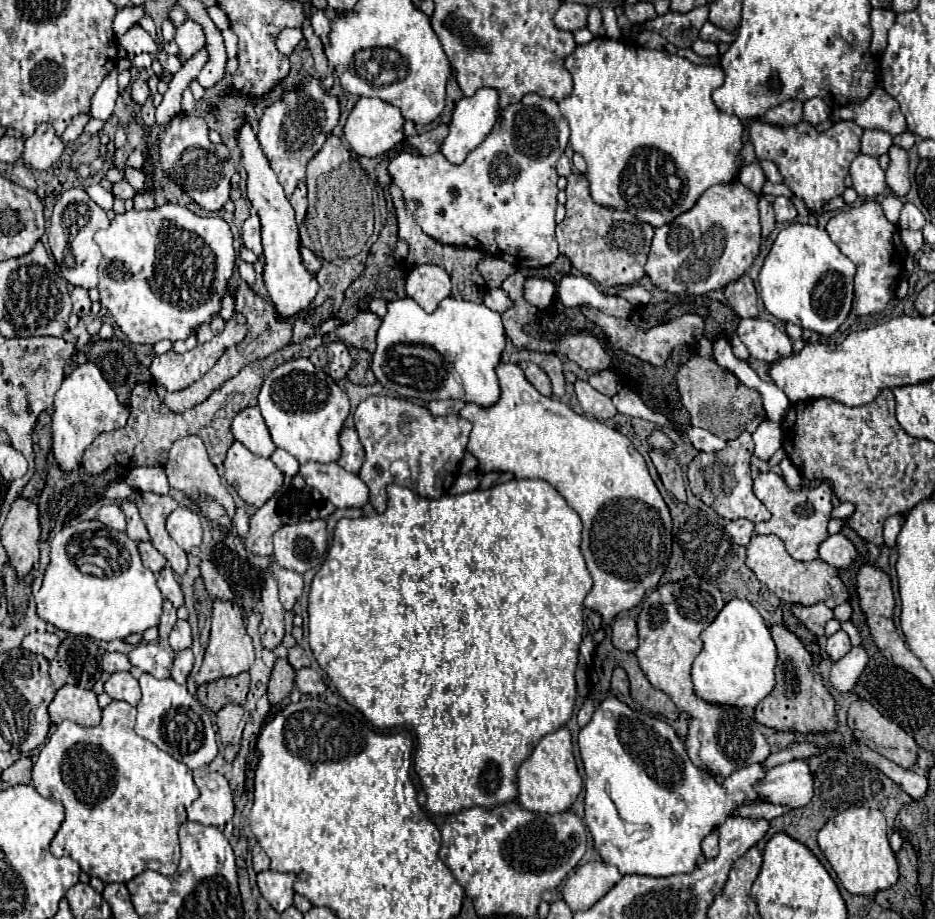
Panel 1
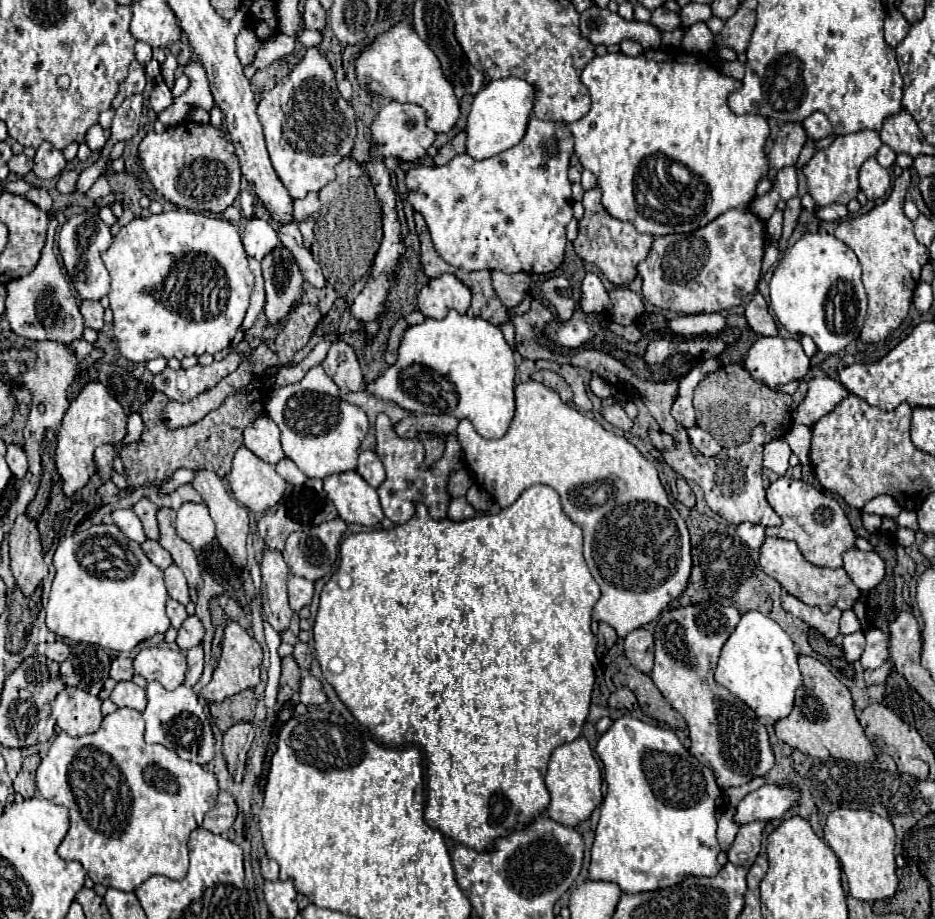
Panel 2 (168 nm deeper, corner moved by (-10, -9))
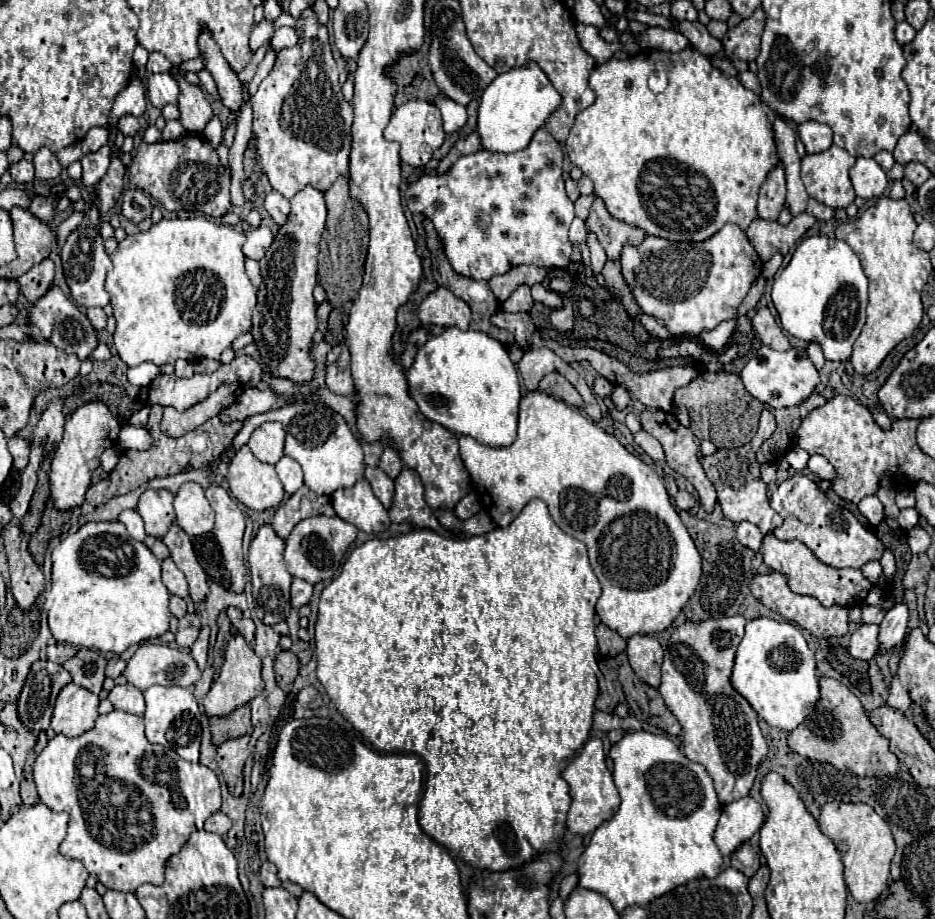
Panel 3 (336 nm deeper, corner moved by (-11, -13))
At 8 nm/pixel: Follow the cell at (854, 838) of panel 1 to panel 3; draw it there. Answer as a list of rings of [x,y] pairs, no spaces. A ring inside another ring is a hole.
[[[832,801],[822,807],[818,817],[820,831],[832,839],[836,845],[842,863],[844,863],[844,881],[852,897],[860,903],[880,899],[888,889],[890,861],[896,853],[896,843],[890,833],[888,823],[866,803],[844,803]]]

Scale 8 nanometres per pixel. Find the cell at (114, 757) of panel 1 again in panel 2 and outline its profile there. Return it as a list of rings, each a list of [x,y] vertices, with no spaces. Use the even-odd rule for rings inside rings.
[[[117,709],[115,713],[107,715],[101,723],[101,729],[91,733],[91,735],[83,735],[83,737],[71,737],[67,733],[59,733],[47,753],[47,757],[41,761],[39,769],[37,769],[37,791],[53,801],[53,803],[59,803],[59,805],[65,805],[71,813],[71,827],[63,839],[63,843],[59,845],[57,849],[57,855],[65,861],[79,861],[85,871],[89,873],[89,877],[95,881],[95,883],[101,883],[105,887],[113,887],[113,889],[119,889],[119,891],[135,891],[145,879],[153,877],[153,875],[165,875],[169,879],[175,879],[175,881],[181,881],[185,879],[187,875],[187,867],[189,867],[189,851],[187,851],[187,841],[189,841],[189,833],[195,829],[195,827],[201,826],[205,813],[215,805],[215,799],[217,799],[217,779],[213,773],[209,773],[205,767],[193,763],[193,761],[183,761],[179,759],[179,755],[167,747],[161,747],[161,745],[147,745],[143,741],[143,717],[139,711],[135,709]]]

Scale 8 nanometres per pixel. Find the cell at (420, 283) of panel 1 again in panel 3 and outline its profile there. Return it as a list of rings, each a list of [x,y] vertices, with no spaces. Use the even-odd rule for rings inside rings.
[[[438,287],[418,307],[418,319],[422,321],[422,325],[440,325],[440,327],[456,325],[458,329],[466,331],[472,313],[470,307],[462,299],[458,299],[452,291]]]

